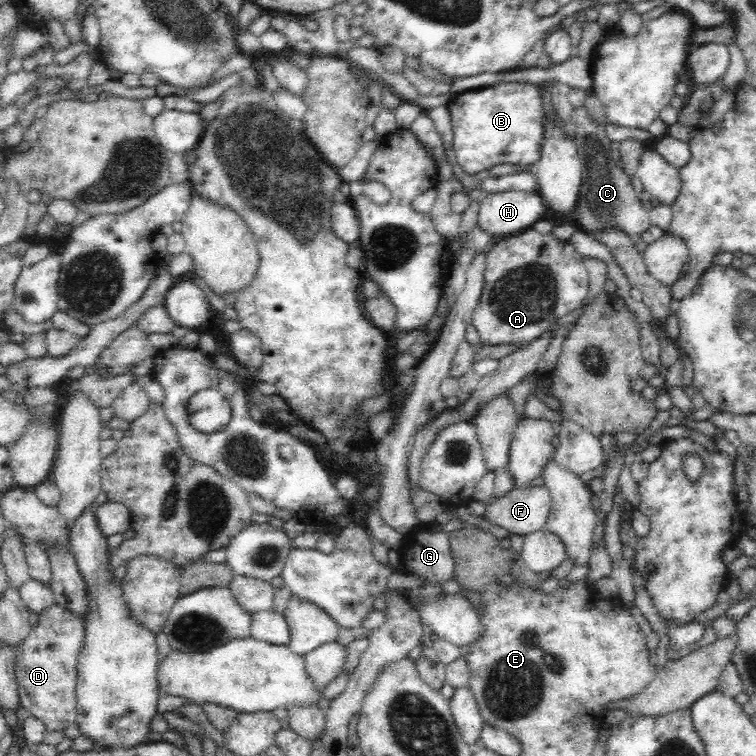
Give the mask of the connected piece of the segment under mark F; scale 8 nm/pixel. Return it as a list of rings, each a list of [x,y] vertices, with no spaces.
[[[543,486],[513,488],[484,510],[481,518],[513,534],[527,535],[541,530],[552,511],[550,489]]]

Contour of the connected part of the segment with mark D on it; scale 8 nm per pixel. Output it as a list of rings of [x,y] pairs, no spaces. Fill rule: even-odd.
[[[55,603],[40,613],[30,636],[17,648],[15,675],[21,706],[42,722],[48,732],[63,732],[75,722],[77,660],[85,644],[85,632],[83,619]]]

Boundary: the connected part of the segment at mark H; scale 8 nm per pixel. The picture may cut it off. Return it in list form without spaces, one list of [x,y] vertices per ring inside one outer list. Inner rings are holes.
[[[506,190],[489,193],[479,204],[478,230],[494,241],[520,233],[544,218],[548,206],[536,192]]]

